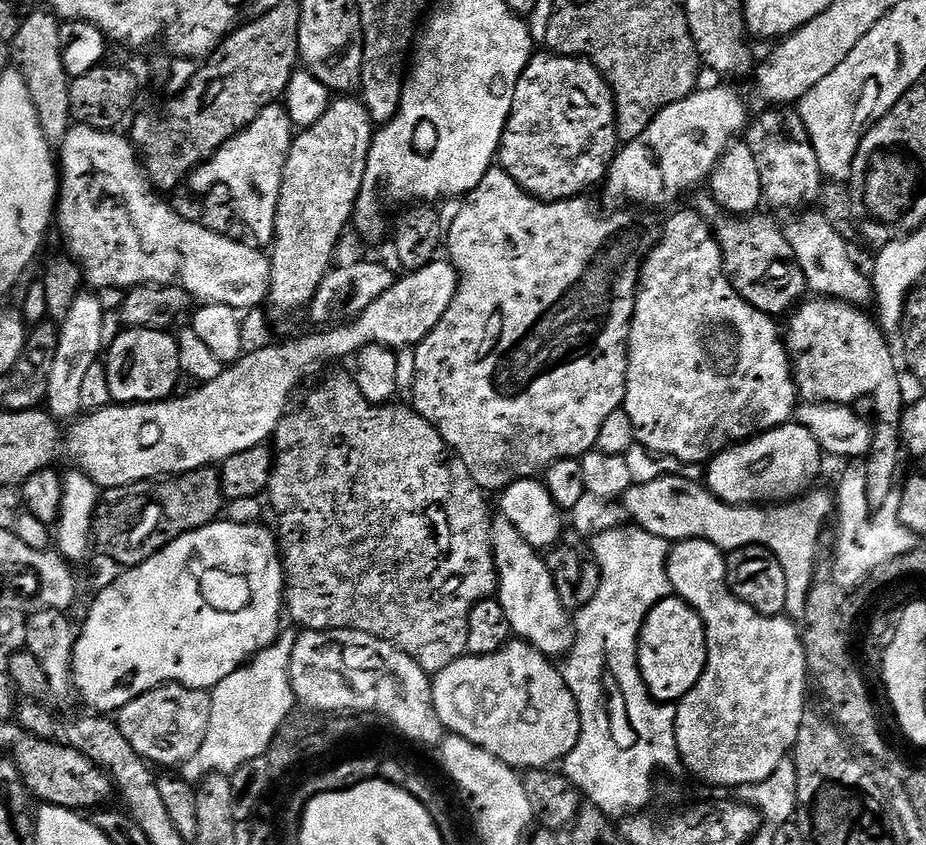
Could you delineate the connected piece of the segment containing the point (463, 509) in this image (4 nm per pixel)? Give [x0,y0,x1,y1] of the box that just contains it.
[266,372,497,674]

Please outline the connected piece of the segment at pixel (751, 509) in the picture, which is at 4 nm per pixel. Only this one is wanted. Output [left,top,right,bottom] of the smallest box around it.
[622,474,834,621]

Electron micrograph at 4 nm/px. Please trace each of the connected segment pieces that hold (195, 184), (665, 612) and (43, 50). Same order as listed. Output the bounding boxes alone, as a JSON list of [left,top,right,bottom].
[[187,102,294,247],[636,600,708,702],[10,10,74,142]]

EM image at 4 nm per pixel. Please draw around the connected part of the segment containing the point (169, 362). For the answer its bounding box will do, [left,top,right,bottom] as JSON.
[106,328,182,404]

